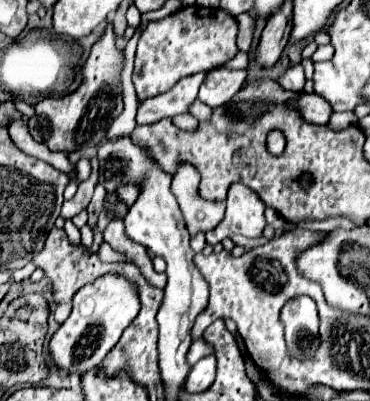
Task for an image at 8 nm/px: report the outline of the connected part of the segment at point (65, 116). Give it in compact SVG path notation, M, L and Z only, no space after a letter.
M106 21L106 29L102 37L94 43L86 63L82 65L84 83L70 95L64 97L46 97L36 103L36 115L28 119L30 135L46 143L52 151L78 151L84 145L100 145L106 139L106 131L112 121L122 113L122 69L124 69L124 51L116 47L116 33L110 21Z

